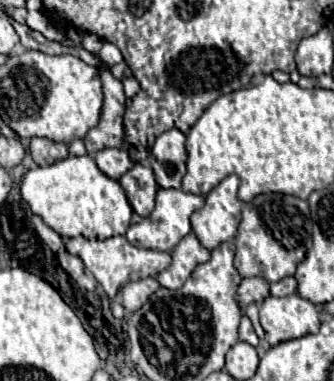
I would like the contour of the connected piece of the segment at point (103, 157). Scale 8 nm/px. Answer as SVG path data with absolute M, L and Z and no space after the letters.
M118 148L100 150L100 152L96 152L94 160L96 160L96 166L108 178L114 178L114 180L118 180L122 174L126 174L134 166L134 162L130 160L128 152L126 150L118 150Z

